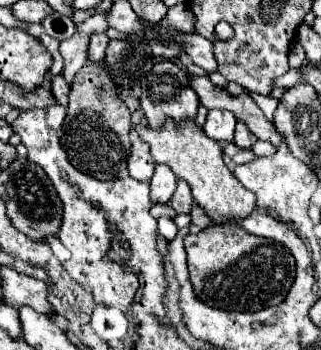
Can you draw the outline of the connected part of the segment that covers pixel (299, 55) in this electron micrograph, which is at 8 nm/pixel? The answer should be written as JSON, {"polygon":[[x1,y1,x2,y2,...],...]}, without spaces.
{"polygon":[[293,43,291,53,289,53,289,65,291,67,301,67,303,61,305,61,305,49,299,43]]}

